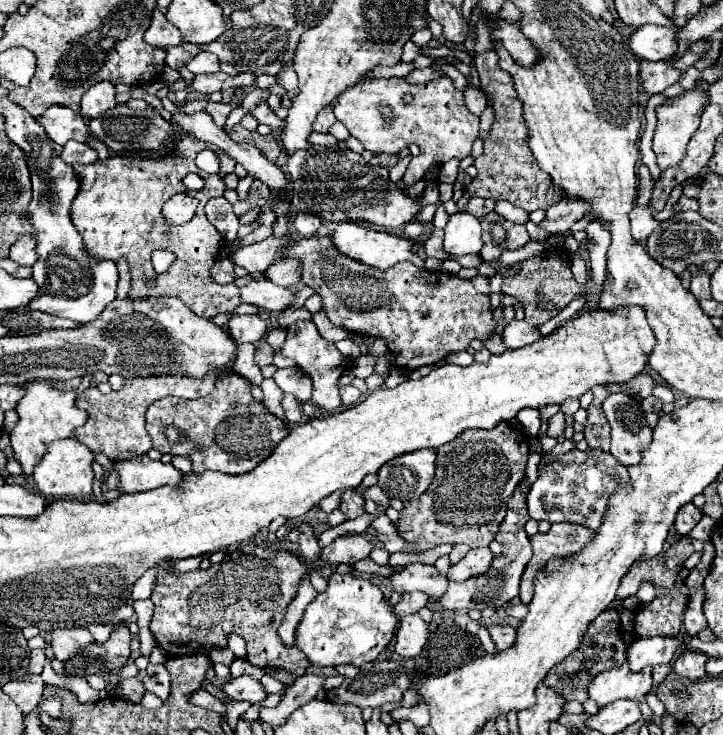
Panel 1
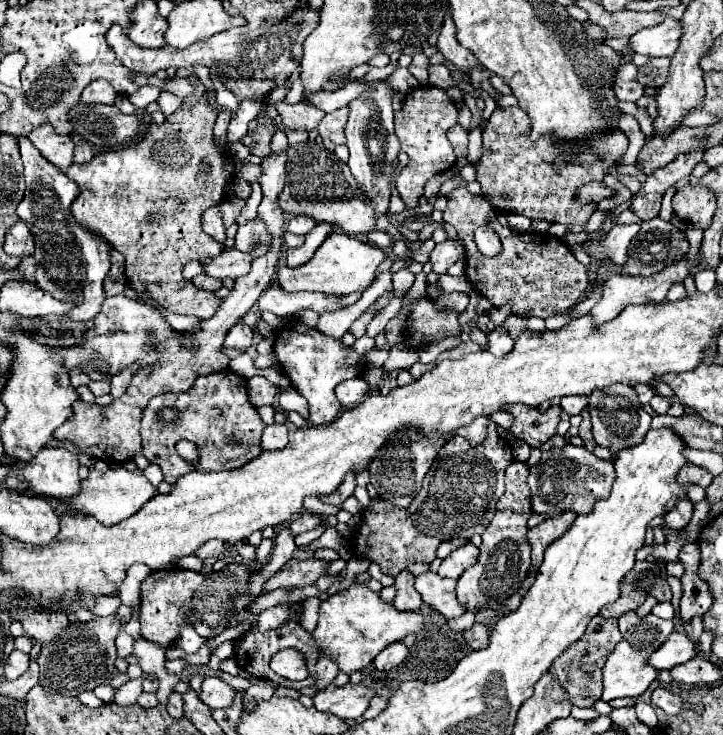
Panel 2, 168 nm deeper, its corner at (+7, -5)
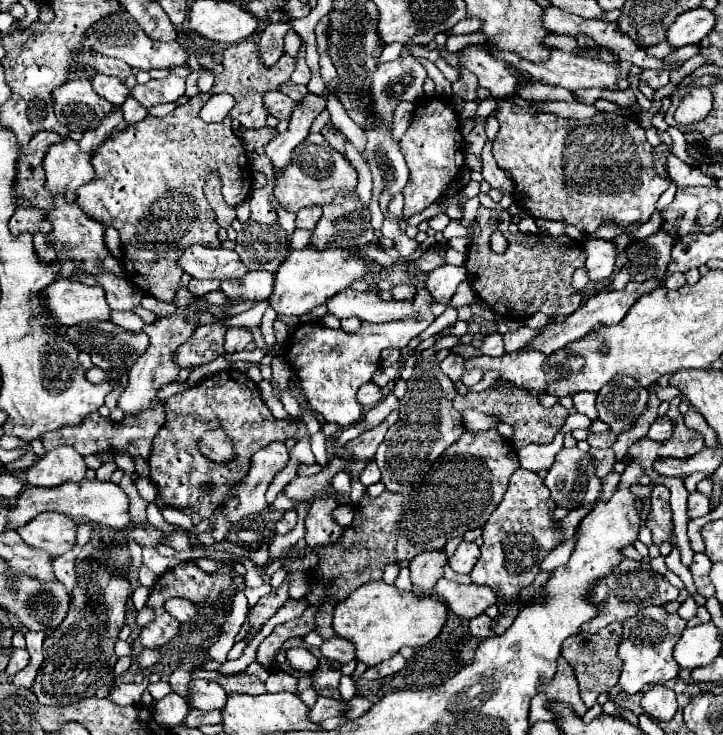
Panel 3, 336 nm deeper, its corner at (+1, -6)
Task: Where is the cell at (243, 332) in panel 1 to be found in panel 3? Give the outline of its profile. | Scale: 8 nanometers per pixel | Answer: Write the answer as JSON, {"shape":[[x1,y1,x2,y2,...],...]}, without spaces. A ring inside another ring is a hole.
{"shape":[[231,327,225,335,225,349,227,353,237,353,243,351,247,347,247,343,251,343,253,337,249,331,245,331,243,327]]}

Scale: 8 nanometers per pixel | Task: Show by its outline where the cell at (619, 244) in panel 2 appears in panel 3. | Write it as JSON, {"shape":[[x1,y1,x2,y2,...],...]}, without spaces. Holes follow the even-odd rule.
{"shape":[[603,239,585,243,587,277,589,281,607,281,615,273,615,245]]}

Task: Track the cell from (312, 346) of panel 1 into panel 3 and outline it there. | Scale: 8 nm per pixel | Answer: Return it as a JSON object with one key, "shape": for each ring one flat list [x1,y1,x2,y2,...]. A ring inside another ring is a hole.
{"shape":[[423,287,419,289,415,297,415,305,419,309,421,319,403,319,403,321,389,321,389,323,367,323,361,321,359,331,347,333,343,329,329,329,319,323,315,325,301,325,311,329,299,329,295,331,295,341,301,339,301,343,291,347,289,363,295,369,295,375,301,379,303,393,309,399,309,405,319,411,327,423,337,423,341,427,349,427,363,417,363,405,357,401,357,391,361,385,371,381,371,375,379,367,379,355,387,347,403,349,411,339,415,339,421,331,425,331,435,315,431,313,431,303,435,303,429,295,429,291]]}

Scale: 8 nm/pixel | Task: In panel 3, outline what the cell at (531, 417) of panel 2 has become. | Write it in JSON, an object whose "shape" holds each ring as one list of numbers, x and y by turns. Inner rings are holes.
{"shape":[[491,387,483,393,469,393,465,397,457,395,453,399,453,407,457,411,465,411,465,409,471,407,475,411,483,411,485,415,493,415,503,423,509,423,515,429,511,443,517,449,525,447,529,443,539,443,539,445,551,443,555,439,555,435,561,431,561,427,565,425,567,417,569,417,569,411,565,407,555,403,553,407,547,409,537,401,537,397,533,393,527,393,527,389,495,389,495,387]]}

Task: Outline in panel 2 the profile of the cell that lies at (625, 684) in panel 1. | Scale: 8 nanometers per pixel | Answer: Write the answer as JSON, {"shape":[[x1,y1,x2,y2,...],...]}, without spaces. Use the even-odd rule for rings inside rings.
{"shape":[[625,612,619,616,619,632,621,642,615,646,615,650,609,654,605,666,603,666,603,694,601,700,609,702,613,698,637,698,641,696,649,684,657,678,657,670,647,664,647,656,659,648,661,640,665,640,675,630,673,620,661,620,653,614,647,614,645,618,639,618,635,612]]}

